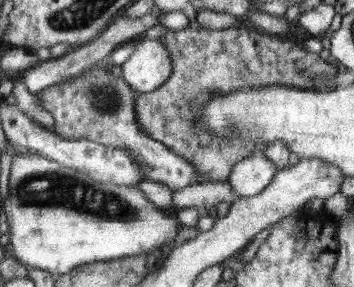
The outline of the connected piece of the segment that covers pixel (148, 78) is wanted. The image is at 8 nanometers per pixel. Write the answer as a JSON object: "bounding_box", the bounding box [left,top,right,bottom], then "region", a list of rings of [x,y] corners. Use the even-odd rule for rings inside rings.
{"bounding_box":[118,37,172,93],"region":[[[140,37],[134,41],[134,53],[118,67],[122,79],[140,93],[152,93],[160,89],[172,75],[172,59],[168,51],[160,45],[160,39]]]}

